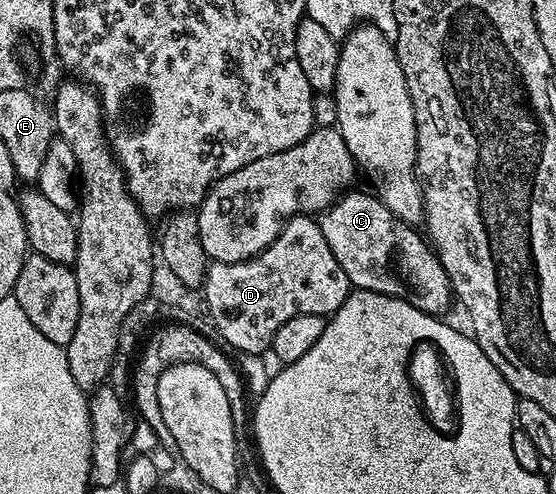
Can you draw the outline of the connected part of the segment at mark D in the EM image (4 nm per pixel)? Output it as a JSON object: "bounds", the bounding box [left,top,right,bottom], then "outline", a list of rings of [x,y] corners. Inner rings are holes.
{"bounds":[203,212,351,354],"outline":[[[298,212],[282,225],[273,243],[254,258],[249,258],[245,262],[210,261],[205,272],[203,293],[212,318],[212,329],[215,328],[221,333],[220,341],[226,347],[234,346],[241,354],[261,354],[272,347],[275,332],[279,332],[279,327],[287,324],[291,316],[331,316],[345,303],[351,293],[351,287],[347,272],[339,268],[339,260],[335,260],[331,247],[323,237],[320,221],[316,217]]]}

